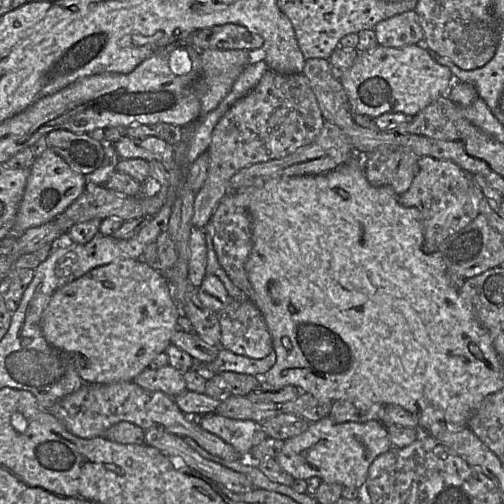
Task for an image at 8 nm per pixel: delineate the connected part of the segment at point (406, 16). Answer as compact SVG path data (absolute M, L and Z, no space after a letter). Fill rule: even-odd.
M415 10L383 20L374 30L377 42L381 46L400 48L422 44L424 41L424 32Z

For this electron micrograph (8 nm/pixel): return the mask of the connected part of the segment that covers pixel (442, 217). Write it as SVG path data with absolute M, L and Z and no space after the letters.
M429 156L420 157L418 161L419 169L410 187L399 195L399 203L406 207L416 207L420 212L424 225L423 251L427 254L438 251L441 244L450 236L465 228L478 215L479 210L476 198L471 192L470 174L464 171L456 163L436 159Z

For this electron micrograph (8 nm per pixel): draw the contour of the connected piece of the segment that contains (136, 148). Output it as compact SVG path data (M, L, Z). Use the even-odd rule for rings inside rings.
M125 135L113 144L120 159L139 158L165 164L171 164L174 160L175 147L157 137L135 139Z

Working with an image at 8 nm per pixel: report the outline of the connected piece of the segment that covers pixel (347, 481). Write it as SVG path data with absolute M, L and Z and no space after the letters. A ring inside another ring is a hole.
M326 416L310 423L302 434L286 439L275 459L294 479L319 477L326 483L360 488L366 483L372 462L390 449L389 432L380 421L337 423Z

